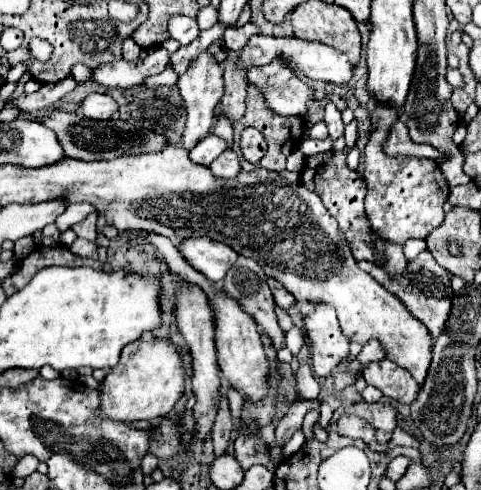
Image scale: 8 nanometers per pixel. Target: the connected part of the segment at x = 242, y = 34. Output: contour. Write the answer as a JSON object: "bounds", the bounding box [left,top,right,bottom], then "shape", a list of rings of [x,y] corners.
{"bounds":[224,23,260,51],"shape":[[[246,23],[244,27],[228,29],[228,31],[224,33],[224,45],[226,45],[228,49],[240,51],[240,49],[248,43],[250,35],[256,35],[256,33],[260,33],[260,31],[258,31],[258,27],[256,27],[254,23]]]}

